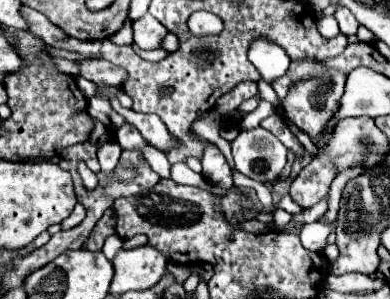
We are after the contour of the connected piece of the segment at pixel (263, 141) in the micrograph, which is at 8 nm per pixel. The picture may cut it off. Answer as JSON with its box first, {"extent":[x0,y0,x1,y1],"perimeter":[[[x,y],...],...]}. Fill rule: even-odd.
{"extent":[231,127,287,183],"perimeter":[[[255,127],[237,135],[231,143],[231,153],[237,171],[259,183],[271,183],[285,167],[287,147],[263,127]]]}

